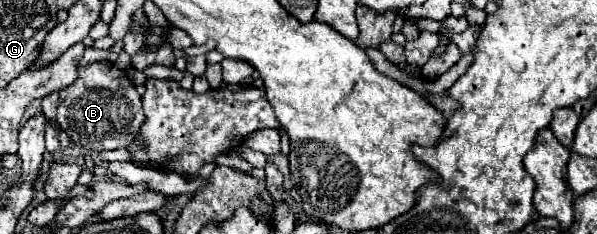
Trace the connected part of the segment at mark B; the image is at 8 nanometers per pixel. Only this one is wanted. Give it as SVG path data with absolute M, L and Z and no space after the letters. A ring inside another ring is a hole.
M108 60L80 68L78 80L60 92L56 112L60 130L64 130L74 144L90 152L128 148L128 144L134 142L134 136L138 136L144 118L142 98L132 86L128 74Z

